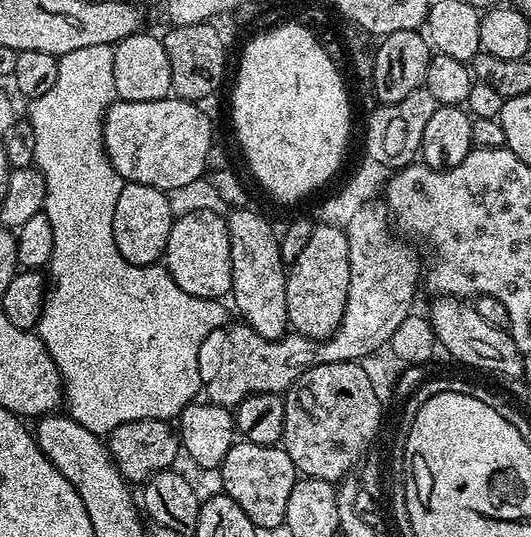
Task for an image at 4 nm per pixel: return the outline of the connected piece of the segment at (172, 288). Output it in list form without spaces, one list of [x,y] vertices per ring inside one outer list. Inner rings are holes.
[[[86,45],[86,49],[74,49],[70,53],[59,56],[56,64],[58,65],[58,77],[54,81],[54,85],[50,85],[50,89],[46,89],[46,93],[42,93],[36,99],[31,100],[30,106],[32,108],[26,112],[26,118],[33,125],[34,131],[34,149],[33,157],[35,159],[34,167],[35,170],[40,172],[40,175],[44,179],[44,205],[42,208],[42,214],[50,221],[50,227],[52,229],[52,258],[50,260],[50,268],[52,267],[52,279],[50,275],[50,283],[56,288],[47,292],[44,300],[44,309],[40,312],[40,322],[38,324],[38,334],[40,340],[44,342],[44,348],[50,353],[50,357],[56,362],[57,369],[60,370],[60,377],[62,380],[62,391],[66,396],[66,407],[68,403],[67,414],[73,419],[77,419],[86,429],[90,429],[95,435],[104,437],[107,436],[109,431],[113,431],[118,425],[122,425],[126,421],[134,421],[135,419],[163,419],[165,421],[172,421],[179,416],[180,411],[183,407],[188,406],[189,403],[193,402],[197,398],[196,390],[201,390],[202,382],[199,377],[198,369],[198,351],[199,346],[202,345],[202,341],[212,330],[225,326],[229,322],[228,315],[224,312],[224,303],[219,299],[199,299],[194,297],[190,293],[186,293],[180,286],[172,280],[172,274],[168,272],[167,266],[164,265],[149,265],[146,267],[139,267],[134,265],[130,261],[126,261],[118,253],[118,245],[114,245],[114,225],[112,224],[112,218],[114,217],[114,205],[118,205],[118,193],[123,189],[125,180],[120,178],[120,174],[112,168],[111,163],[108,162],[108,155],[104,151],[104,113],[112,106],[114,100],[117,98],[116,86],[114,85],[114,65],[112,64],[112,52],[113,48],[109,45]]]

